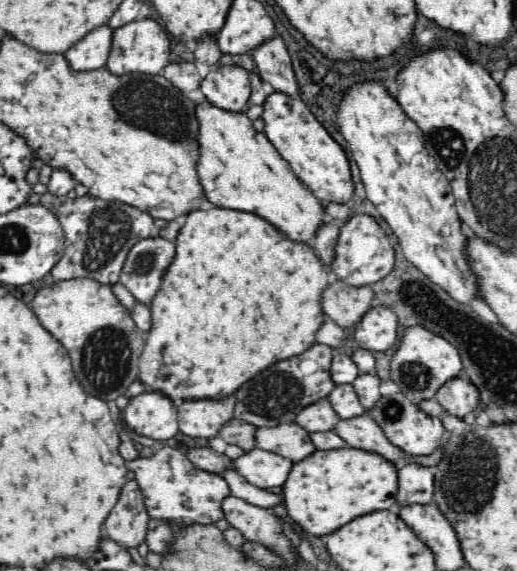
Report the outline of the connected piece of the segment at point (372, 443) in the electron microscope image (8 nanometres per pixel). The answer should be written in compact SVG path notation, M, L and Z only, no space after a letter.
M366 412L352 419L341 419L335 427L335 432L346 440L348 448L364 449L376 455L384 455L384 459L394 465L409 456L405 449L386 437L387 432L380 427L378 420Z

